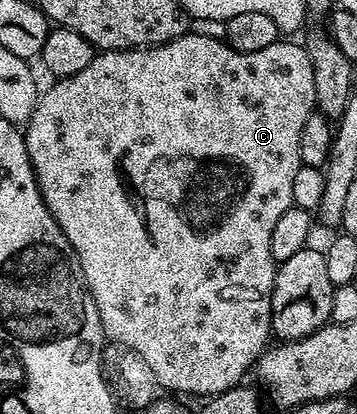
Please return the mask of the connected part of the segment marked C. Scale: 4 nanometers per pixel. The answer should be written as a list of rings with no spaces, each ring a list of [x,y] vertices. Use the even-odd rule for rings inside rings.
[[[184,34],[151,48],[100,51],[92,55],[89,66],[85,66],[81,74],[56,79],[55,85],[40,95],[33,114],[25,125],[23,141],[29,154],[29,162],[35,171],[39,193],[49,214],[53,214],[59,229],[65,234],[65,238],[69,238],[69,246],[73,246],[81,262],[91,302],[97,306],[97,314],[101,318],[104,337],[112,345],[135,351],[154,374],[156,385],[160,389],[173,391],[170,392],[173,394],[181,392],[210,398],[235,388],[244,381],[243,376],[249,368],[252,369],[258,363],[272,339],[271,295],[277,265],[273,253],[269,251],[271,235],[277,218],[281,218],[285,210],[293,207],[293,177],[297,175],[301,163],[299,133],[307,119],[316,111],[313,62],[309,62],[309,54],[302,43],[290,44],[287,40],[290,39],[280,38],[273,46],[265,46],[265,50],[238,52],[223,40]],[[115,166],[127,166],[127,190],[119,184]],[[127,192],[135,202],[137,216],[127,204]],[[146,229],[161,254],[161,270],[157,276],[161,284],[155,282],[151,290],[149,282],[145,282],[143,286],[143,280],[147,280],[143,278],[143,231]]]

